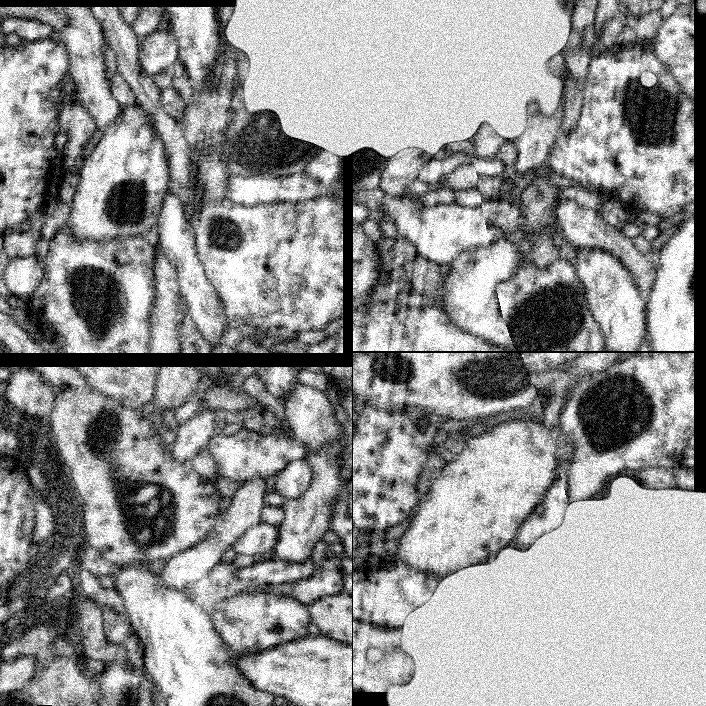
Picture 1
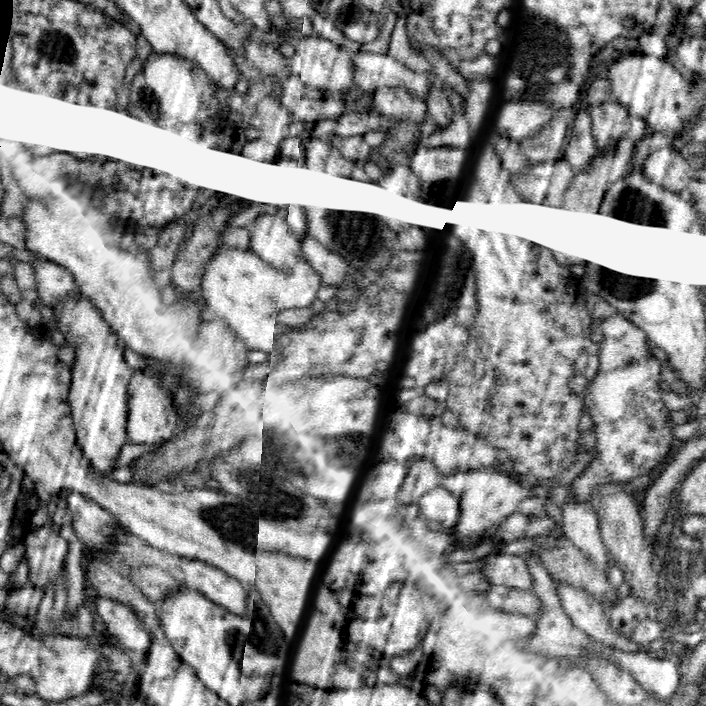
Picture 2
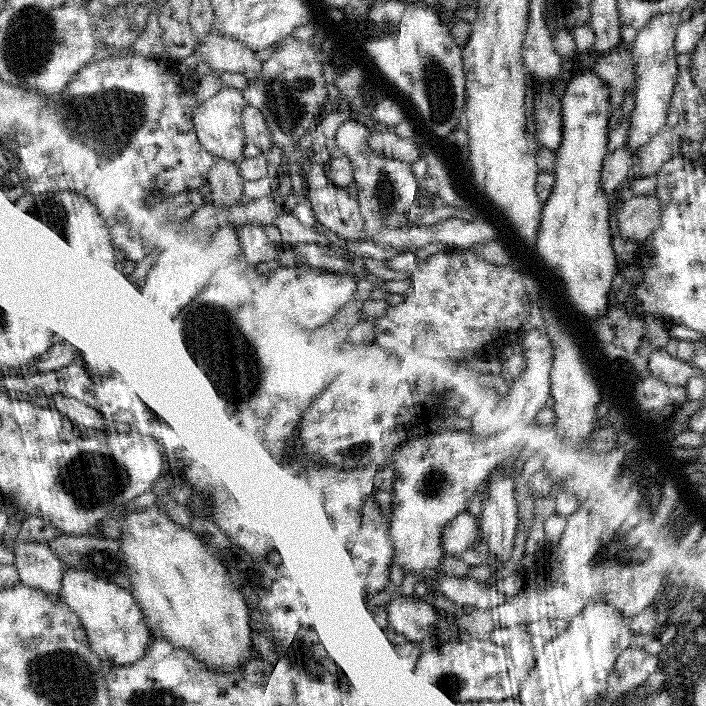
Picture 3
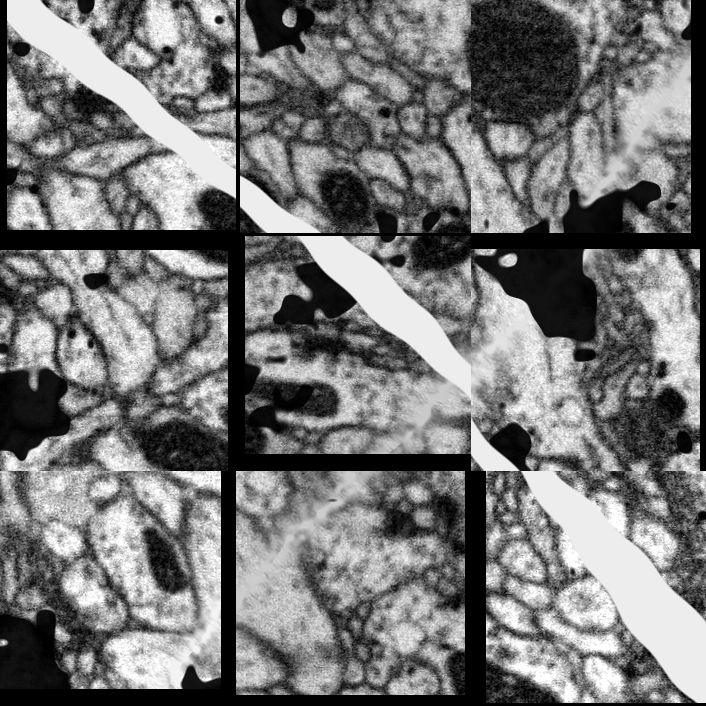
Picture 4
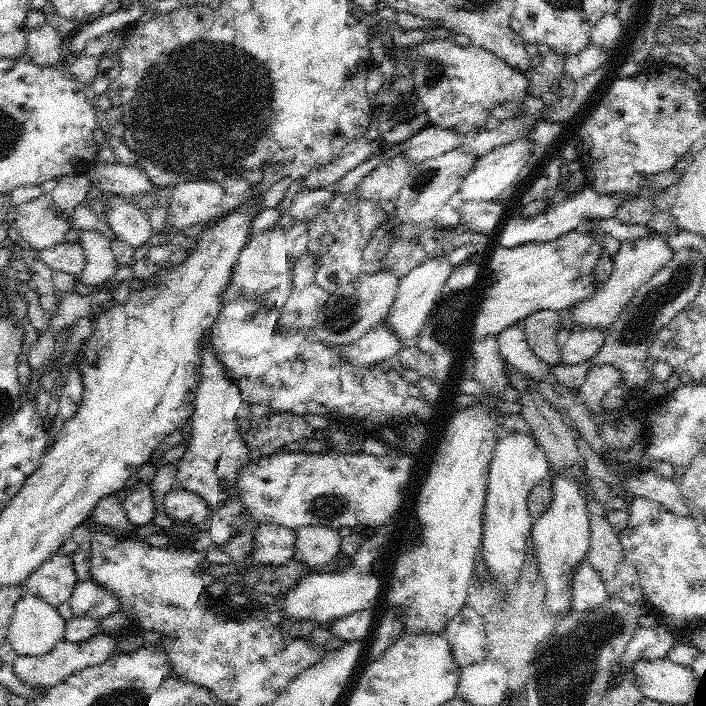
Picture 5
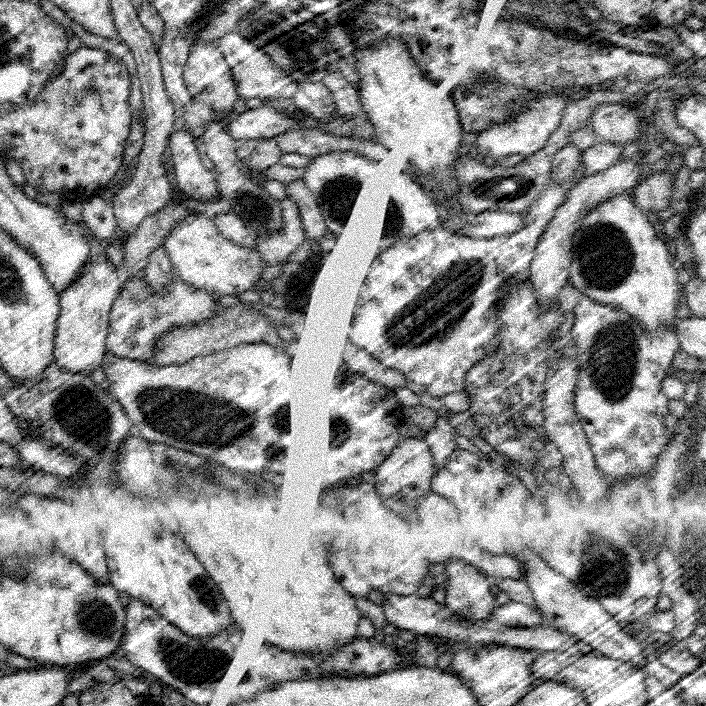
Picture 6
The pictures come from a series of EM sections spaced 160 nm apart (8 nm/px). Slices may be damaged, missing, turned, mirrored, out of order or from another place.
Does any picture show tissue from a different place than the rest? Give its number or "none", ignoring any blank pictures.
none

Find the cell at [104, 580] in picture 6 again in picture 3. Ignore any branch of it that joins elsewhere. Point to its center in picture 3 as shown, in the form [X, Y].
[37, 567]

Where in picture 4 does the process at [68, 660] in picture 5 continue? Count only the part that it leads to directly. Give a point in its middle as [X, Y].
[511, 615]

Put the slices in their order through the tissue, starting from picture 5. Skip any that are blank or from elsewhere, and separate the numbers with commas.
5, 4, 2, 6, 1, 3

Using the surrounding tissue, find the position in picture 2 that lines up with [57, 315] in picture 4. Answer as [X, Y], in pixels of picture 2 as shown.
[121, 386]

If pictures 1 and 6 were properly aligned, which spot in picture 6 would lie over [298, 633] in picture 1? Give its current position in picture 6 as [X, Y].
[454, 665]

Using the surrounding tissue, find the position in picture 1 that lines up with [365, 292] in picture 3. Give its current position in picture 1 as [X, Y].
[382, 222]

